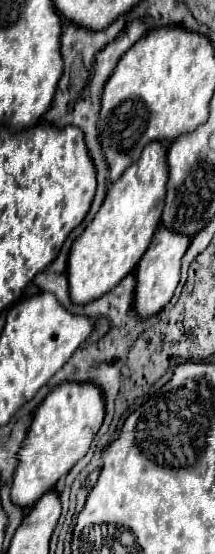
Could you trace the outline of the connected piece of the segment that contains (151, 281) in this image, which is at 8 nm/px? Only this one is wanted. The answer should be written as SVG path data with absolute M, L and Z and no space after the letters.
M158 229L148 251L140 259L136 267L136 291L134 291L134 311L140 319L148 319L164 309L164 305L172 299L174 289L180 281L180 261L190 245L188 237L178 237L178 233L170 233L168 229Z

